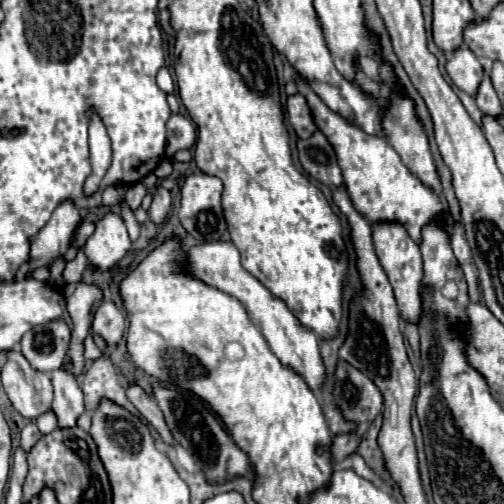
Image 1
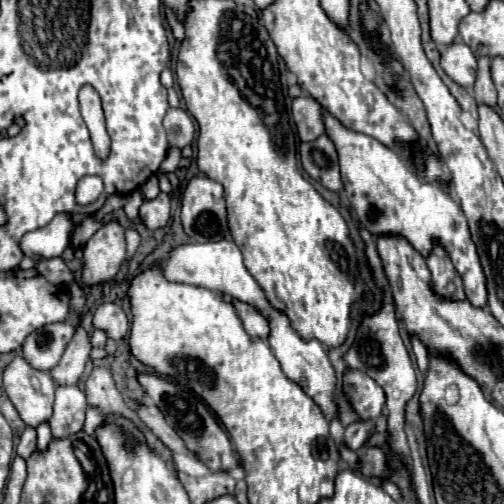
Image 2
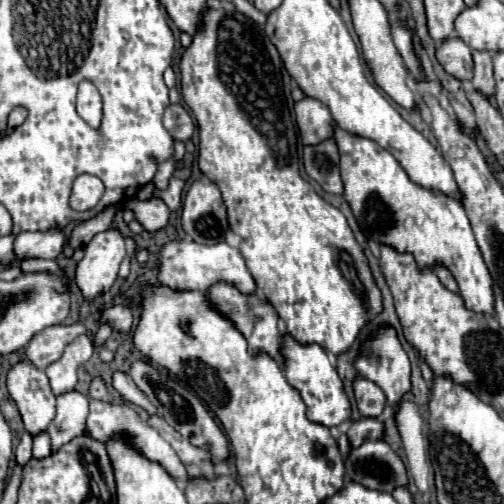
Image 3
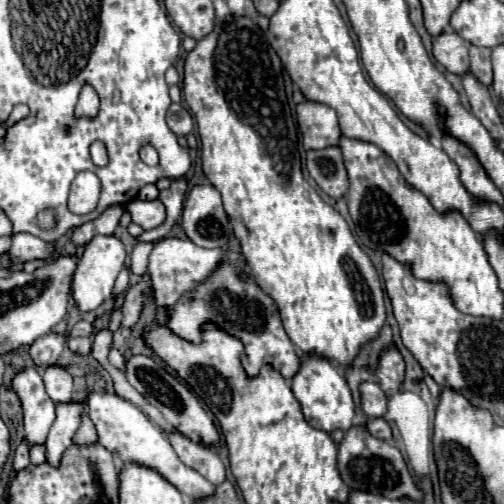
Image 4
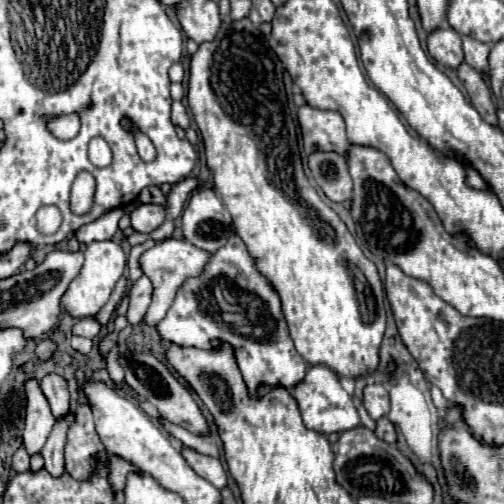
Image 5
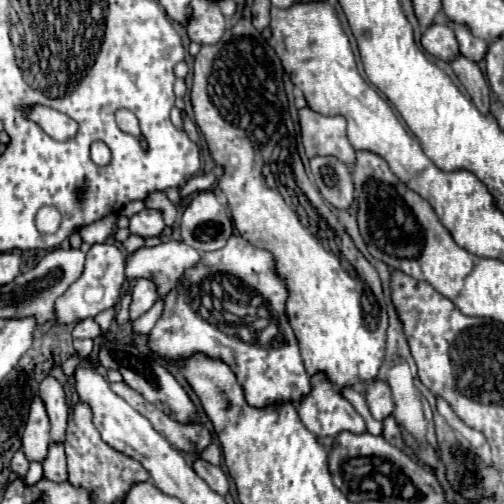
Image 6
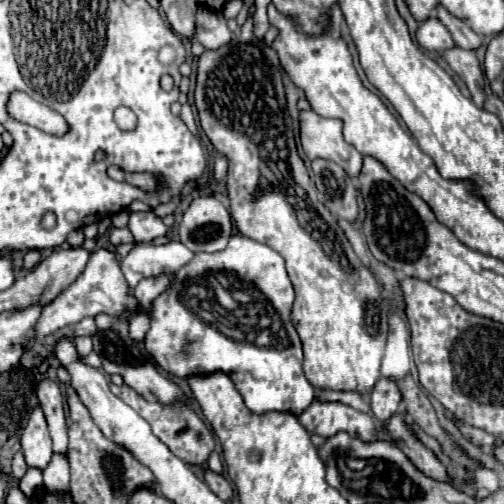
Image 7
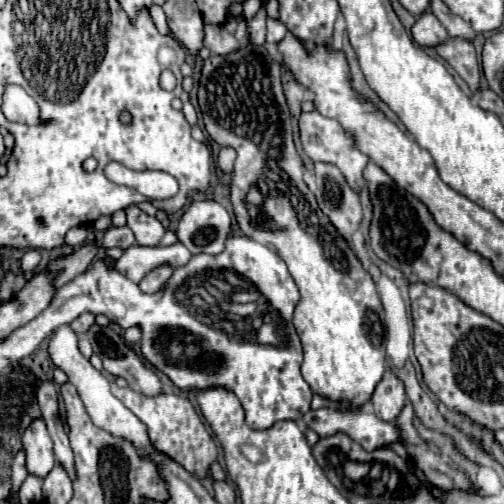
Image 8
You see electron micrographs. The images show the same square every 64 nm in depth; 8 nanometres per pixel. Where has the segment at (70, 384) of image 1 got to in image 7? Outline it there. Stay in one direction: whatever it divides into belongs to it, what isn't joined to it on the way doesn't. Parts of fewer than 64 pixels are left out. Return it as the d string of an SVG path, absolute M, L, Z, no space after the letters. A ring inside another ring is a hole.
M52 454L52 460L48 462L48 466L44 468L44 488L56 492L68 492L68 482L70 482L70 468L68 468L68 460L64 458L64 454Z

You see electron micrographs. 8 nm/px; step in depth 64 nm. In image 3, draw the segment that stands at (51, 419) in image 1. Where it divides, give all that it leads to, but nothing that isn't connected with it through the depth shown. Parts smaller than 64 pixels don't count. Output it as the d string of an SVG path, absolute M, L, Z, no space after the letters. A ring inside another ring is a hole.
M38 432L34 436L34 458L44 458L50 456L50 436L48 432Z

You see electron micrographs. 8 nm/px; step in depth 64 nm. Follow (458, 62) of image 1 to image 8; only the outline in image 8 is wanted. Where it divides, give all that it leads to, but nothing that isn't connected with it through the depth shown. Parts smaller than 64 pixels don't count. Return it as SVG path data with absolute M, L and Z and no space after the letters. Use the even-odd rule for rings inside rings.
M424 12L424 16L418 16L416 24L412 26L412 36L424 48L434 48L448 42L450 38L446 28L440 24L440 20L436 20L432 12Z

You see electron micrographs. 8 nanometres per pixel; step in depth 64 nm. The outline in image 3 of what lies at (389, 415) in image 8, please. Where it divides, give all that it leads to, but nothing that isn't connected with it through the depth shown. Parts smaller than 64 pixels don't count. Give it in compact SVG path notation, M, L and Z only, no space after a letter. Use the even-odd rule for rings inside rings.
M356 376L352 382L352 388L354 388L354 398L356 398L360 414L366 418L378 418L386 404L386 396L382 388L366 380L364 376Z

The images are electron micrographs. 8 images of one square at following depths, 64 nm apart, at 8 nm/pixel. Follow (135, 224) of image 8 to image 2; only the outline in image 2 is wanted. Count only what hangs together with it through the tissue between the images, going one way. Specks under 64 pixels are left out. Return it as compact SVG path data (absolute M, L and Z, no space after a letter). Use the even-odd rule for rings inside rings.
M160 192L154 200L144 202L140 206L140 218L150 230L166 226L170 218L170 196L166 192Z

